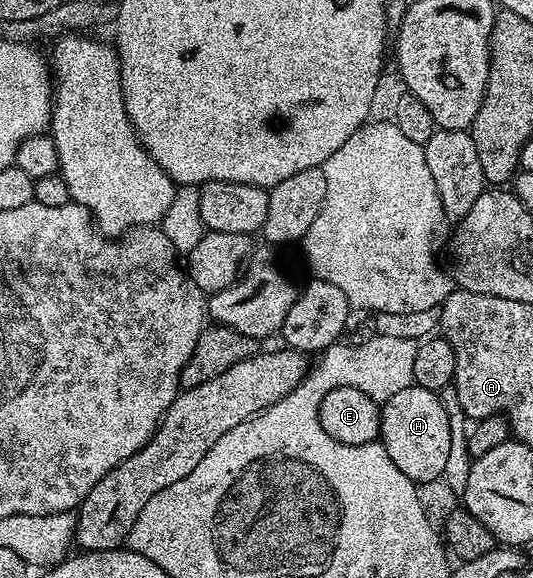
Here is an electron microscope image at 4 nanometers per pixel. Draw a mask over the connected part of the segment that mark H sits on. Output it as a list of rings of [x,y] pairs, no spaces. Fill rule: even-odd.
[[[418,386],[402,388],[390,393],[382,401],[381,442],[393,458],[393,466],[401,470],[416,485],[429,482],[445,470],[445,461],[449,459],[449,414],[441,406],[439,394]]]

